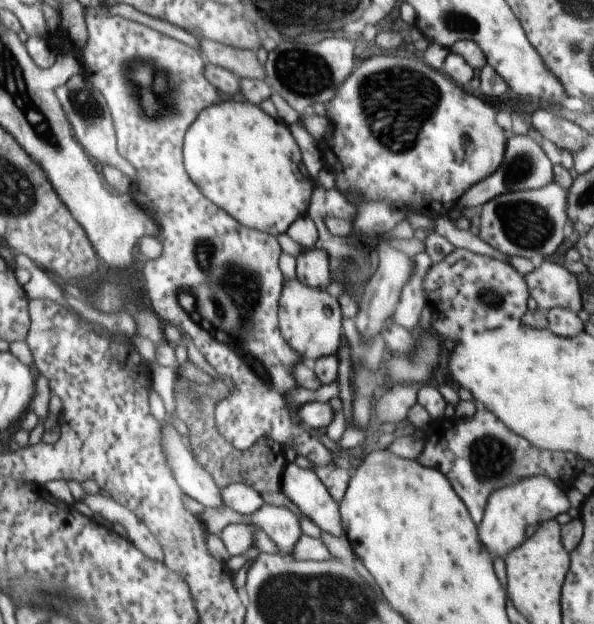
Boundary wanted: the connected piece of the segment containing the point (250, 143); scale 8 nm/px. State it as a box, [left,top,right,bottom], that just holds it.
[184,98,316,236]

